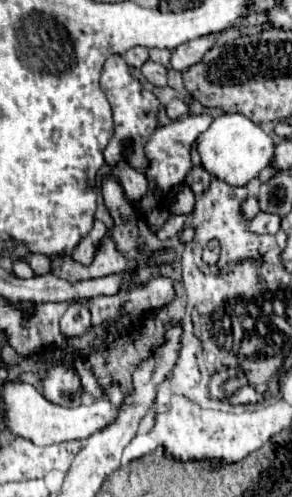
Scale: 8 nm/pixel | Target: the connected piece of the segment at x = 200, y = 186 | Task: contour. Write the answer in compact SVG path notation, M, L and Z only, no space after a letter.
M193 167L193 169L187 173L185 183L191 187L191 191L193 191L195 195L201 195L201 193L207 189L207 185L211 183L211 175L209 175L203 167Z

